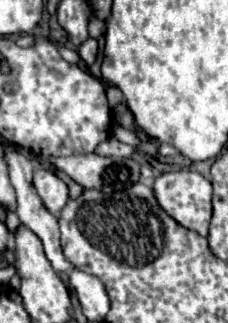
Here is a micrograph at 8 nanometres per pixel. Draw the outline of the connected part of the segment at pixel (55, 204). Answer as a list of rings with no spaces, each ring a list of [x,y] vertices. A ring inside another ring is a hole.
[[[36,166],[34,170],[34,188],[42,198],[42,204],[48,212],[58,216],[68,202],[68,186],[50,170]]]

